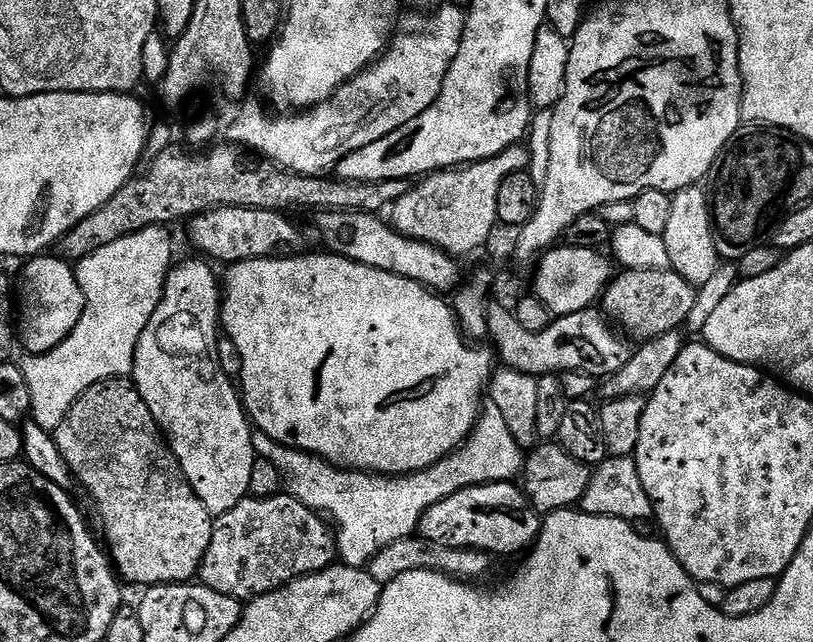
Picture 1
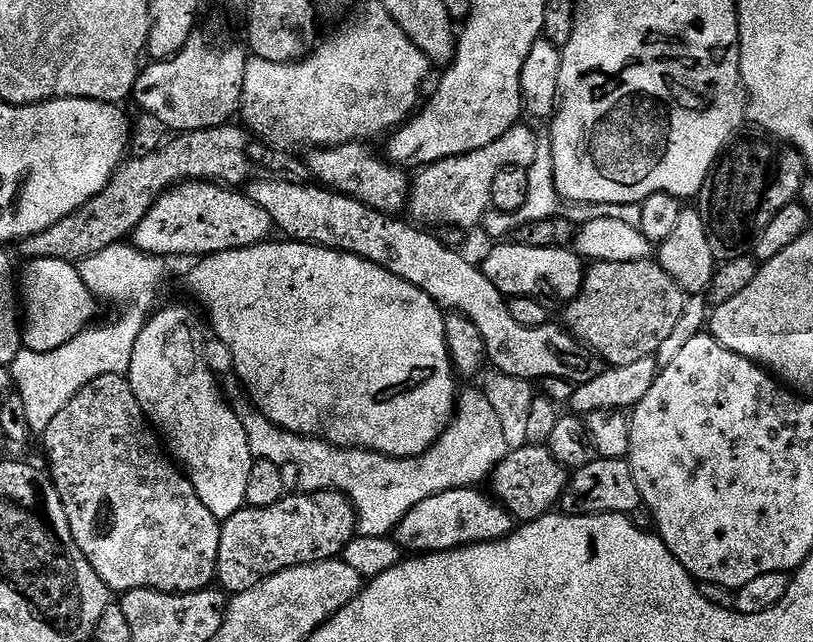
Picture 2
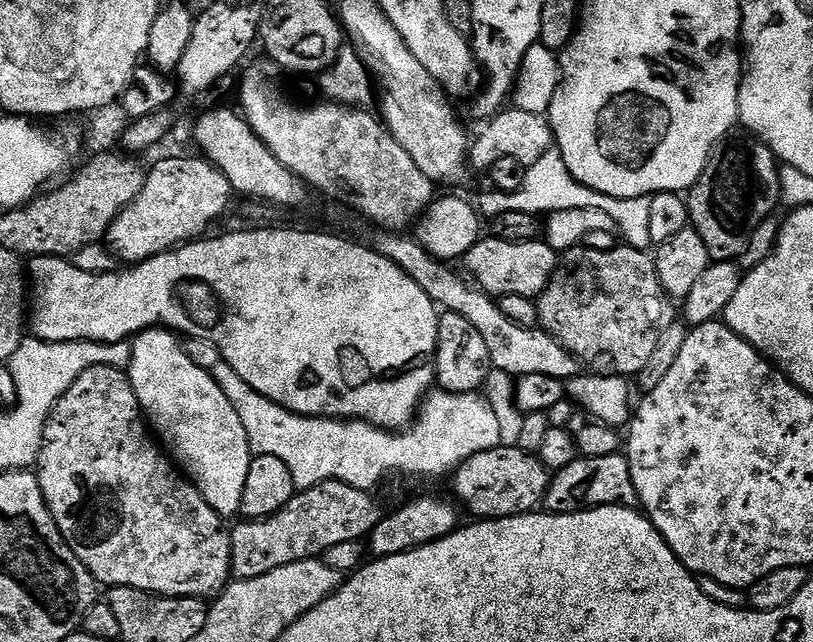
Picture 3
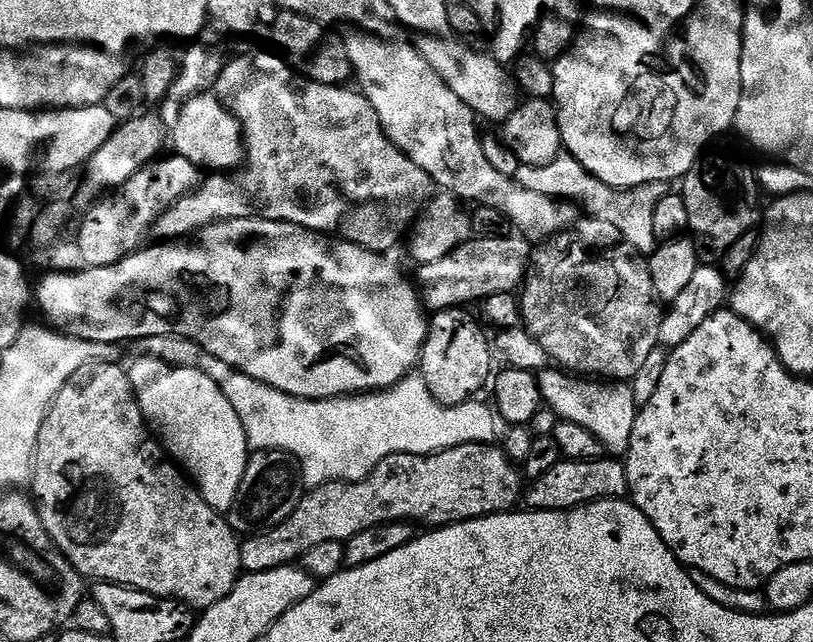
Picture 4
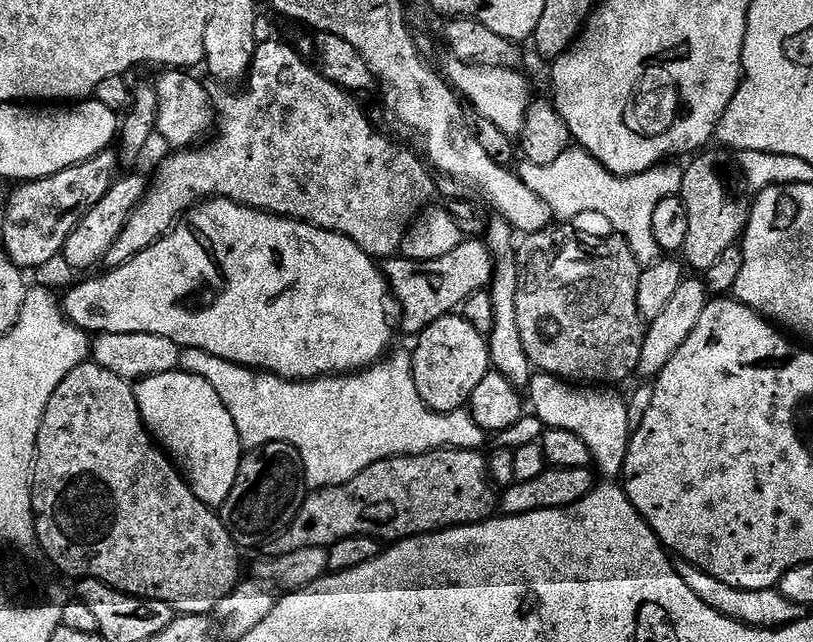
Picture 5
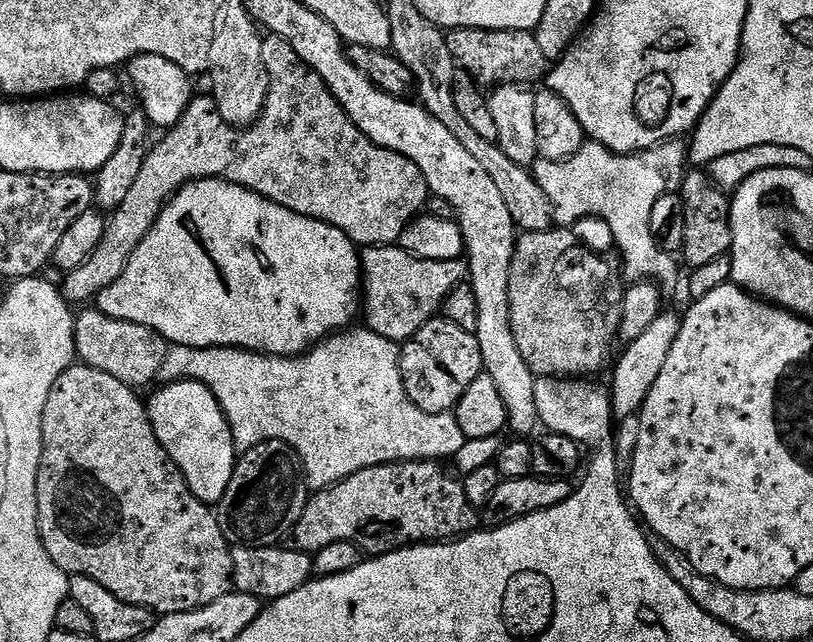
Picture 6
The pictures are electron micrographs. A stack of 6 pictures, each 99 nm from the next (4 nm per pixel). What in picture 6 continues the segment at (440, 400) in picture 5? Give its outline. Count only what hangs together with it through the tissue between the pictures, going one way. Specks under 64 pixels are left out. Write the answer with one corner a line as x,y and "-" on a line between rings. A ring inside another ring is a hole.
437,318
426,322
418,334
403,341
400,369
410,402
414,402
418,410
437,416
443,412
451,413
455,409
462,394
466,394
470,387
470,382
482,375
484,363
475,332
467,332
462,330
462,326
454,326
454,322

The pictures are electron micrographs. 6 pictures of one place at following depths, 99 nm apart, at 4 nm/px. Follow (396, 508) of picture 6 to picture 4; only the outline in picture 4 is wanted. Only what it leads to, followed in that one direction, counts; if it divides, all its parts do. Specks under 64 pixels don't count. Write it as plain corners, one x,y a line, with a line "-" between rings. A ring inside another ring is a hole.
495,443
490,444
463,444
462,446
454,446
447,448
441,452
435,452
429,456
419,456
418,454
390,454
390,458
386,458
382,462
378,462
376,469
371,472
365,480
354,480
351,482
337,482
335,484
323,484
320,488
311,489
298,502
298,506
294,510
294,514
290,514
290,518
286,518
286,522
282,522
278,526
274,526
269,532
261,532
255,536
249,536
241,543
240,546
240,567
245,573
265,572
271,568
287,568
295,565
297,561
304,557
307,552
314,550
314,546
318,546
318,542
347,542
350,538
354,538
354,534
362,534
362,530
366,530
375,524
393,524
399,520
411,522
413,525
428,524
429,529
445,528
447,524
461,524
467,520
477,520
483,516
494,516
498,512
510,512
517,507
516,504
521,503
522,493
525,491
526,484
522,479
522,472
517,465
509,460
505,454
503,447
497,446

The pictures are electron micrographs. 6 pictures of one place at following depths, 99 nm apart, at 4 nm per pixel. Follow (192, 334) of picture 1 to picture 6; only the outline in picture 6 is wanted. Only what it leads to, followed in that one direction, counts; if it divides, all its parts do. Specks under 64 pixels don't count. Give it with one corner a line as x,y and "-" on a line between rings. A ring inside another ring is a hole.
173,380
165,383
152,397
147,397
146,407
150,426
154,426
154,434
158,442
166,450
166,454
176,463
178,470
186,478
194,498
198,498
209,506
219,505
220,500
226,494
226,486
230,486
230,478
234,478
234,470
238,459
238,449
230,422
214,394
201,380

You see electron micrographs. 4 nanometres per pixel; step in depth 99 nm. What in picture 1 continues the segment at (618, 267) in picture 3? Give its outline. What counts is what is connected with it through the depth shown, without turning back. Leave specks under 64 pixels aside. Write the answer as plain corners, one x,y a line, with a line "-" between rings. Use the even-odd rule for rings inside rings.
624,270
613,275
611,282
604,289
602,312
625,337
633,336
636,342
643,342
658,338
667,332
683,329
690,318
690,310
694,310
696,294
697,289
694,285
686,282
686,278
682,278
677,272
671,270
667,272
629,272

